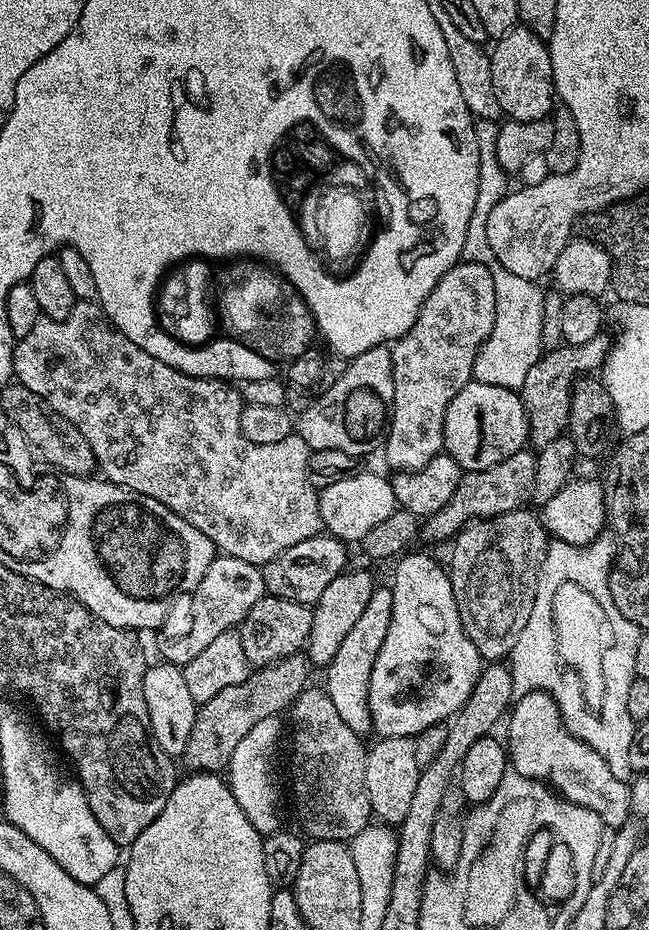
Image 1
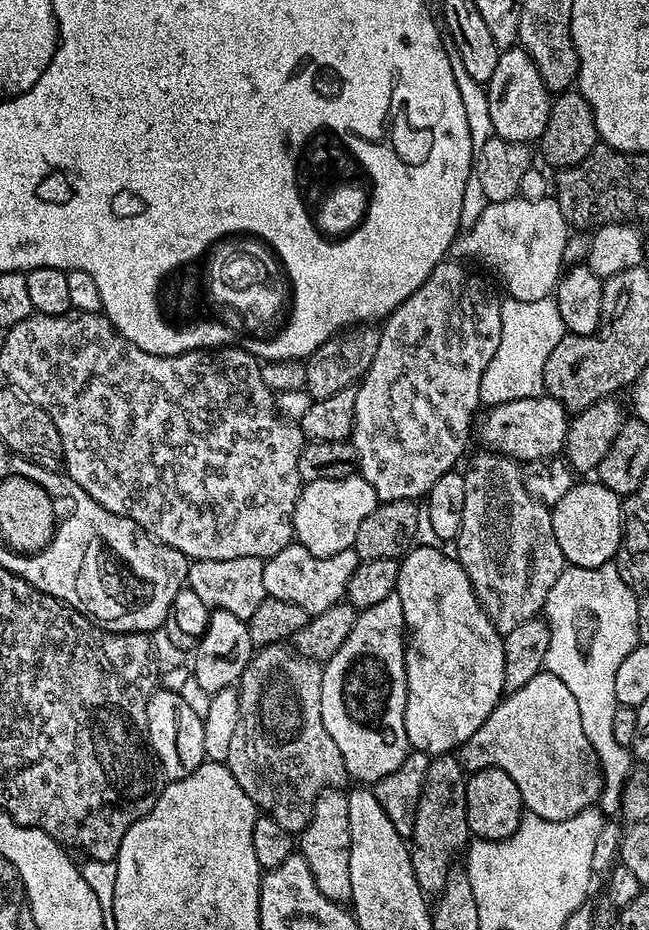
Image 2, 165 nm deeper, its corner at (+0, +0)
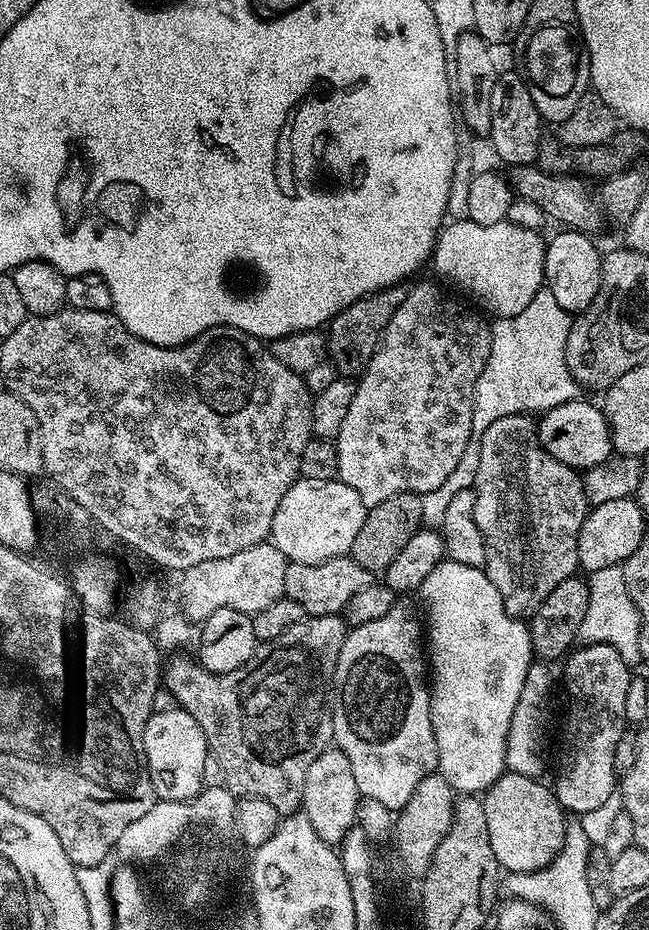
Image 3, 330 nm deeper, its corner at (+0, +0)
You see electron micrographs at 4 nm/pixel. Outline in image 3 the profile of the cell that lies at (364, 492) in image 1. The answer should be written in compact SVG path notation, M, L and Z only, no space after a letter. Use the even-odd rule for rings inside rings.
M297 478L290 490L282 494L278 510L274 510L270 543L282 550L289 562L317 564L330 558L346 556L352 551L354 538L358 538L358 530L362 530L367 513L368 508L362 498L358 498L358 492L350 490L350 486L338 478Z

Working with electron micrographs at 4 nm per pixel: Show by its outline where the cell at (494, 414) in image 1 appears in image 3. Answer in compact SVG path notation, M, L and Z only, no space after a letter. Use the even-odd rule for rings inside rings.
M584 399L562 402L562 406L554 406L543 413L539 417L537 429L540 447L545 448L554 458L558 458L558 462L577 470L607 464L614 452L607 415L597 405L596 409L590 401Z

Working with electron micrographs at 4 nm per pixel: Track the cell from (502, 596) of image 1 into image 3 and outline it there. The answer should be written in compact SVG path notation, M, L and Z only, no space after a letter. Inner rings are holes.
M531 415L498 418L486 434L479 436L480 457L476 475L474 498L474 522L482 534L486 546L484 573L494 582L498 594L502 594L502 606L506 614L517 618L531 617L550 590L566 578L577 575L580 568L578 538L582 524L588 516L589 502L584 496L584 481L577 469L558 462L545 448L540 447L538 424Z

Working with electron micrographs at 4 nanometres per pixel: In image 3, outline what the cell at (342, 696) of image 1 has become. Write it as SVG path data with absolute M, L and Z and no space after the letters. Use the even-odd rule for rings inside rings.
M397 599L396 604L390 606L390 610L386 610L386 614L382 614L382 618L376 619L375 622L366 622L366 626L358 626L349 631L348 636L344 639L342 650L338 654L338 666L330 689L332 738L335 747L340 748L342 754L346 754L346 758L350 760L350 771L354 774L354 782L358 782L361 797L380 802L382 806L391 810L398 810L402 806L406 806L406 802L410 800L410 794L414 794L414 790L418 790L418 782L422 782L422 778L433 775L437 771L436 763L438 762L438 742L434 742L434 726L430 722L430 698L428 697L430 684L426 679L426 644L422 639L422 616L417 605L415 603L412 605L408 600L411 599Z

